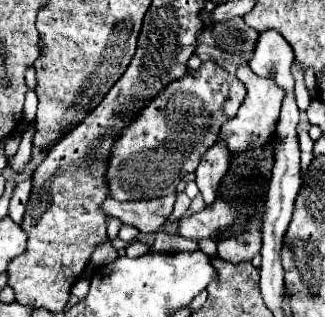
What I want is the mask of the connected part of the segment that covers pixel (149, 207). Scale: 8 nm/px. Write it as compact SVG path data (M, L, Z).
M167 195L151 201L127 201L127 203L119 203L107 197L101 203L101 211L119 217L127 225L135 225L143 233L155 233L169 219L173 211L173 203L175 203L175 195Z

